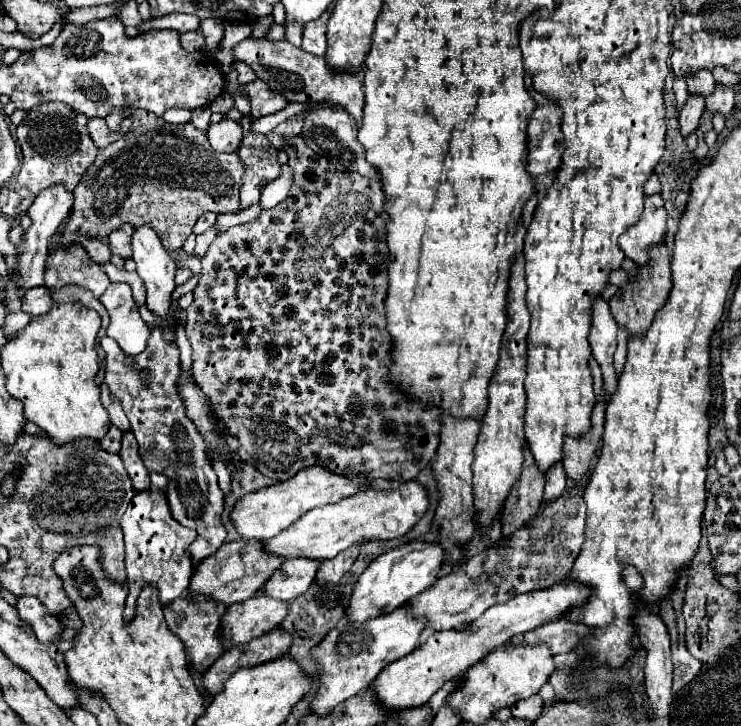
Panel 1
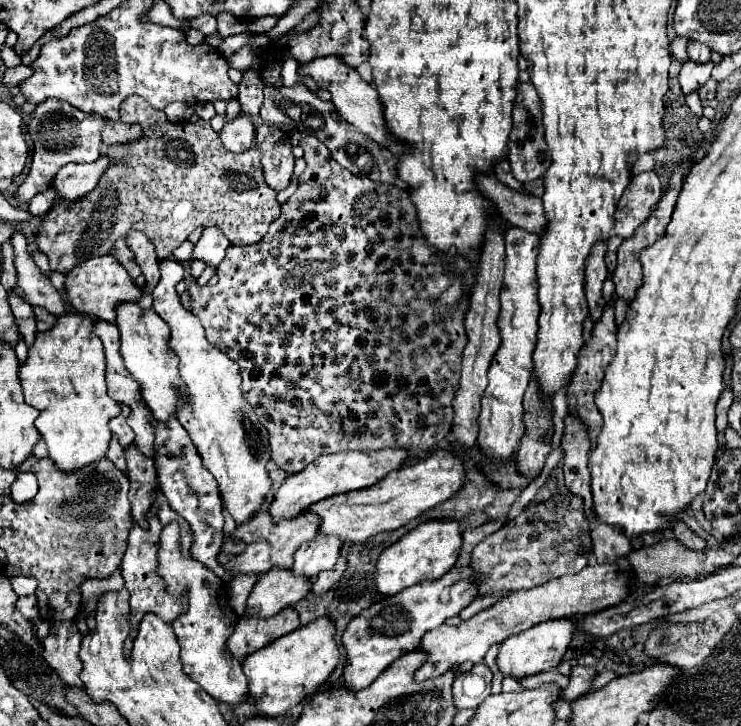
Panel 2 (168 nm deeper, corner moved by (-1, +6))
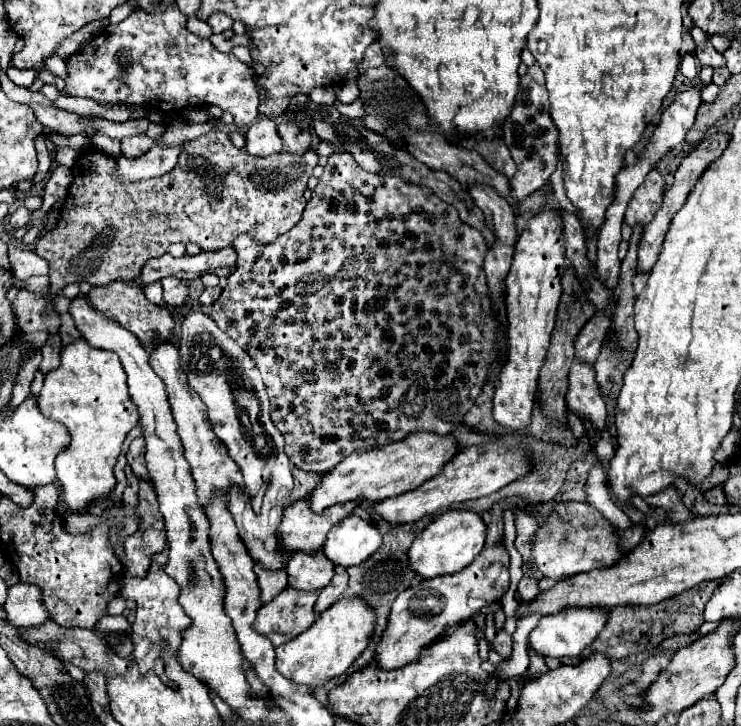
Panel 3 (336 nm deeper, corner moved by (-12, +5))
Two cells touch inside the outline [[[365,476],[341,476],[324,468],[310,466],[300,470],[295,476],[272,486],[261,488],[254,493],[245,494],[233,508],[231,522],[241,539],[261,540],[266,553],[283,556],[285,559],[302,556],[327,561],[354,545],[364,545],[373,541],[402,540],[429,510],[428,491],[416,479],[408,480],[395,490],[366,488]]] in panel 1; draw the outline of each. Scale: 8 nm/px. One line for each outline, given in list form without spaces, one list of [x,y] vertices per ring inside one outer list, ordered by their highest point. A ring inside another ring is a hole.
[[[310,466],[300,470],[295,476],[283,482],[275,482],[272,486],[261,488],[254,493],[245,494],[233,508],[231,522],[241,539],[267,541],[280,535],[284,529],[296,523],[305,512],[312,508],[319,508],[328,504],[335,504],[357,494],[365,489],[367,481],[365,476],[349,477],[341,476],[324,468],[324,466]]]
[[[416,479],[408,480],[395,490],[365,488],[353,496],[342,498],[335,504],[312,508],[305,512],[296,523],[286,528],[280,535],[263,541],[266,553],[283,556],[285,559],[302,556],[327,561],[354,545],[364,545],[373,541],[402,540],[429,510],[428,491]]]

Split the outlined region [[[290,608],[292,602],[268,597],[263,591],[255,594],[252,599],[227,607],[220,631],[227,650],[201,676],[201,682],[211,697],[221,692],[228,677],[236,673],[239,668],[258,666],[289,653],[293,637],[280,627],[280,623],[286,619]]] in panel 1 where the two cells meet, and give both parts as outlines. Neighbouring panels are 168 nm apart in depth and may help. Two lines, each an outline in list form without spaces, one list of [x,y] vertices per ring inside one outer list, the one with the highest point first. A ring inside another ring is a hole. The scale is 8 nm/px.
[[[263,591],[252,599],[227,607],[220,634],[226,646],[245,644],[265,632],[271,632],[286,619],[292,602],[268,597]]]
[[[276,627],[271,632],[265,632],[252,638],[245,644],[227,646],[220,658],[217,658],[208,671],[201,676],[201,682],[207,693],[214,697],[221,692],[228,677],[239,668],[258,666],[277,660],[289,653],[293,642],[292,634],[283,627]]]

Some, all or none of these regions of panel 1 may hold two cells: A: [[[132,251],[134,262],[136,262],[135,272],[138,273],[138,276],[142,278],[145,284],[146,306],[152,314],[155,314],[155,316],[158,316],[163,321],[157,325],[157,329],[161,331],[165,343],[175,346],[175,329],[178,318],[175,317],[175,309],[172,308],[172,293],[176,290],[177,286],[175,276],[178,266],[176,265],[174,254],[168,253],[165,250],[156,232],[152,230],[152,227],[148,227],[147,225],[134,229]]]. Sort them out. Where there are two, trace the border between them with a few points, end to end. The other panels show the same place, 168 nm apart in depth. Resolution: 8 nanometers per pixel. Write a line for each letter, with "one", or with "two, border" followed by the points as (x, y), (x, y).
A: one

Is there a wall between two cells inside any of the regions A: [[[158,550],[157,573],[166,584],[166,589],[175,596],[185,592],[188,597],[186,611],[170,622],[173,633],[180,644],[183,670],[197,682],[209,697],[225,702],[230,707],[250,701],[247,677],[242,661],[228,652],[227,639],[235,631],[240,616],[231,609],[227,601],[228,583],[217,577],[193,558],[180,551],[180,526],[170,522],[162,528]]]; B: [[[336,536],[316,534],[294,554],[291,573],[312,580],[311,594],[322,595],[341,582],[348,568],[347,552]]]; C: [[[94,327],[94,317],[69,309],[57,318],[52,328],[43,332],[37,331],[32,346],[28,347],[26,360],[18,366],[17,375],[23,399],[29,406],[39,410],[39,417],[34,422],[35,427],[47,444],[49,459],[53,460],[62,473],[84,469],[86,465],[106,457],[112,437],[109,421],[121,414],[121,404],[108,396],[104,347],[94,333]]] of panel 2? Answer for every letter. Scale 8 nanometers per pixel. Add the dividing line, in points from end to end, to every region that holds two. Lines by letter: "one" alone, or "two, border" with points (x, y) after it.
A: one
B: two, border (343, 551), (336, 557), (336, 561), (330, 569), (321, 571), (312, 580)
C: one

